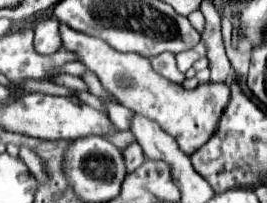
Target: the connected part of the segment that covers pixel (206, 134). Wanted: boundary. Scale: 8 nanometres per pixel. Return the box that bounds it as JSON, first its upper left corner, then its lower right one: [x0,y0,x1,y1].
[61,26,229,156]

